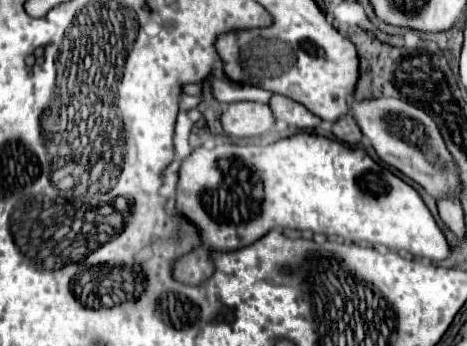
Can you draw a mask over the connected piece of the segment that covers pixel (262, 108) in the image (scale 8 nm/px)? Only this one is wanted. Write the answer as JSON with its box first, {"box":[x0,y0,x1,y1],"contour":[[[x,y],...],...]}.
{"box":[221,102,275,138],"contour":[[[233,102],[221,116],[223,132],[235,138],[251,138],[269,132],[275,118],[267,104],[259,102]]]}

